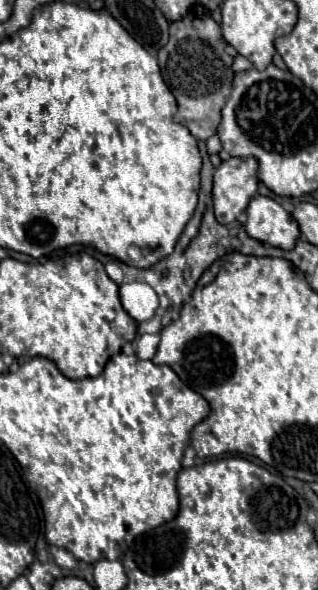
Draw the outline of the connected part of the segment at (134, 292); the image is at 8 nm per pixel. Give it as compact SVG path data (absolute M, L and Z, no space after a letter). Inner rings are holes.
M124 283L120 285L120 303L136 323L142 323L154 317L158 309L158 295L146 283Z

